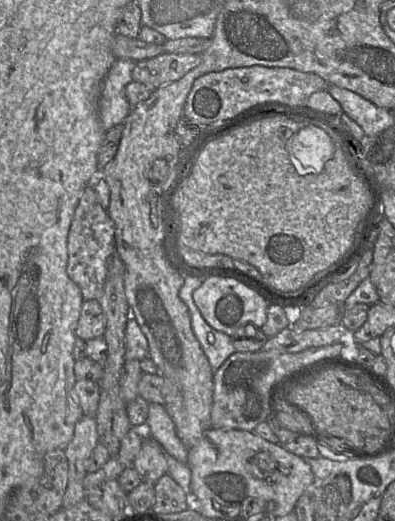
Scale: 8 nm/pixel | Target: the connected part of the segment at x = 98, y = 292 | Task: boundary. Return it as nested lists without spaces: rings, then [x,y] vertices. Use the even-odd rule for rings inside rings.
[[[85,187],[71,222],[67,238],[67,274],[79,286],[84,300],[99,300],[104,291],[109,259],[115,251],[115,224],[102,207],[94,187]]]

